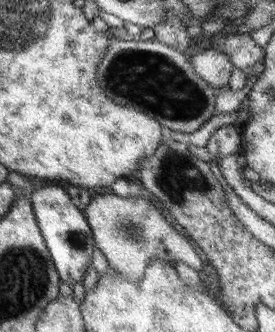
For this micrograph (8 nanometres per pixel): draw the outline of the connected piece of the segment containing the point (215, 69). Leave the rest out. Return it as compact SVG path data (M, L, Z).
M213 49L204 50L190 57L194 71L212 87L222 88L230 81L235 65L222 52Z

